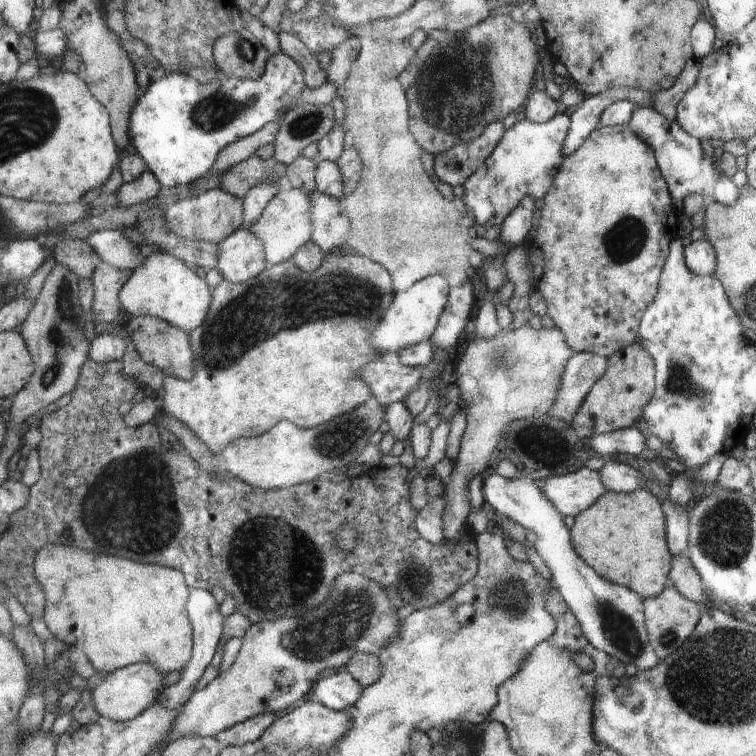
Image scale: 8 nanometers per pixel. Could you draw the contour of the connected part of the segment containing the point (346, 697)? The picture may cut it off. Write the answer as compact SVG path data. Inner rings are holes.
M345 669L325 674L314 688L316 702L326 705L335 711L345 711L354 706L360 698L363 688Z

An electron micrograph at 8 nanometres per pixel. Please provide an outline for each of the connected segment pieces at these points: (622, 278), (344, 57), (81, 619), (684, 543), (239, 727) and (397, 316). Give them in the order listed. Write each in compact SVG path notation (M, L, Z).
M628 124L615 127L596 127L586 140L574 151L571 152L566 160L563 161L562 168L558 170L557 178L551 185L551 190L544 198L544 208L542 208L541 219L533 241L527 241L529 248L529 263L534 266L534 272L538 272L535 278L535 288L542 292L547 304L547 314L554 320L554 324L566 336L567 343L574 348L574 352L591 352L605 358L614 355L623 348L629 347L636 336L639 334L639 325L646 310L653 304L660 288L660 278L663 268L668 260L668 244L676 234L676 228L682 228L678 224L675 206L672 206L673 200L670 200L669 186L662 178L659 166L656 166L654 160L654 151L649 143L631 131Z
M348 38L342 44L337 45L332 51L331 64L326 70L327 82L340 90L350 74L352 62L356 60L359 52L361 52L360 38Z
M58 543L42 547L36 559L37 579L45 589L42 617L48 630L65 648L80 648L98 676L136 663L152 663L159 671L169 674L181 671L189 662L193 627L187 605L191 590L185 583L185 573L180 569L132 562Z
M670 500L666 501L667 529L669 530L669 551L674 557L689 556L689 508L677 508Z
M268 711L227 728L215 736L216 740L221 741L223 746L226 747L239 747L246 744L246 742L258 741L258 738L263 735L262 732L265 732L270 726L270 722L274 722L274 718L276 716Z
M441 274L427 276L413 284L407 291L395 292L392 304L382 322L378 323L374 330L373 345L387 355L397 354L404 347L418 344L420 341L430 341L436 332L436 322L441 316L441 312L448 306L450 284L447 278Z

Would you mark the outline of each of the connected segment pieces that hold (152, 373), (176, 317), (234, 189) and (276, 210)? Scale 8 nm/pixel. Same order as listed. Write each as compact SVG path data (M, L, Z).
M130 346L127 348L125 355L121 358L122 372L126 376L131 376L132 379L137 380L140 385L146 387L148 386L151 390L158 390L162 394L163 379L165 378L165 373L162 369L156 368L144 360L137 353L137 350Z
M154 252L135 268L130 278L121 286L119 303L133 317L146 315L158 317L160 320L165 320L168 324L173 324L189 333L205 322L209 308L212 306L212 292L213 289L209 287L206 278L198 277L185 261L178 260L177 257L169 253Z
M254 154L233 167L227 167L222 172L218 188L243 199L257 182L277 180L282 174L283 168L274 158L263 159Z
M294 188L278 191L264 208L260 218L252 224L250 231L264 245L268 265L288 261L313 236L310 226L310 194Z

